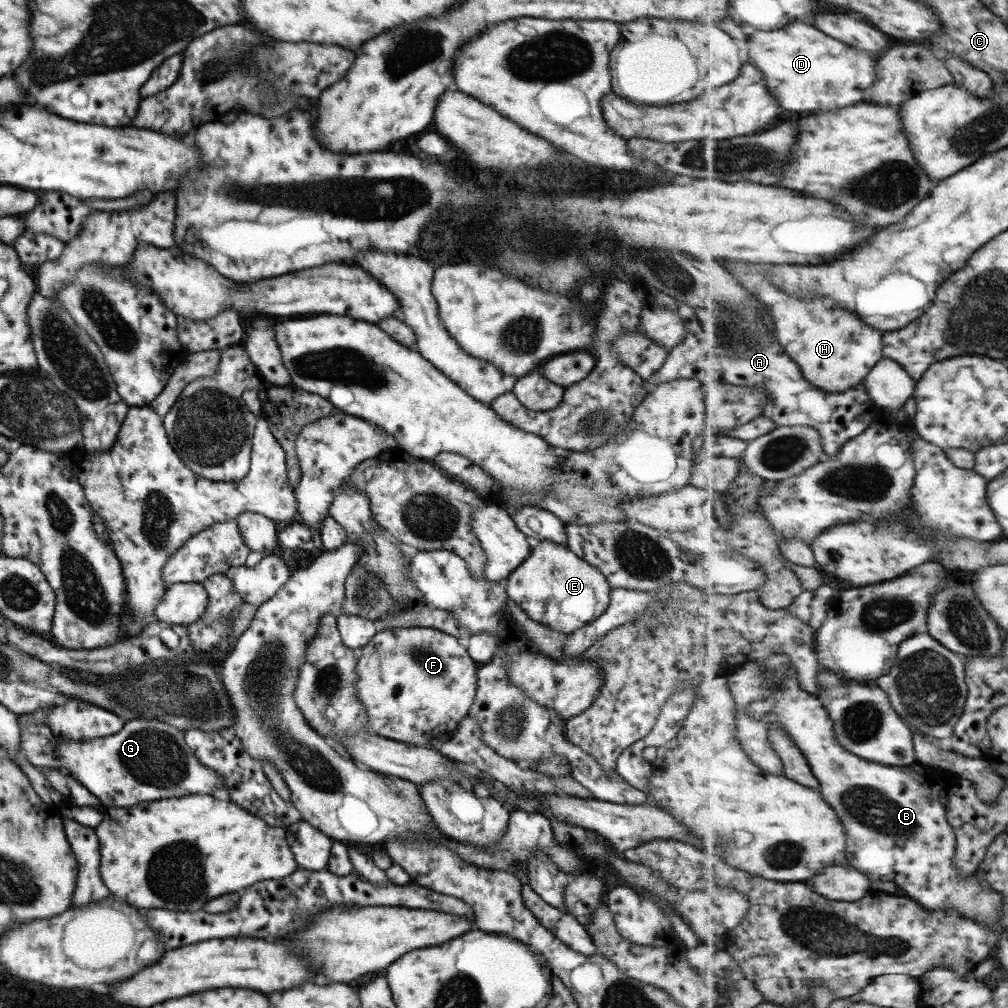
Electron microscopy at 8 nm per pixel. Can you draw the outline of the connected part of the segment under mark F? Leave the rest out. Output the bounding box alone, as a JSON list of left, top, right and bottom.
[356,627,477,746]

